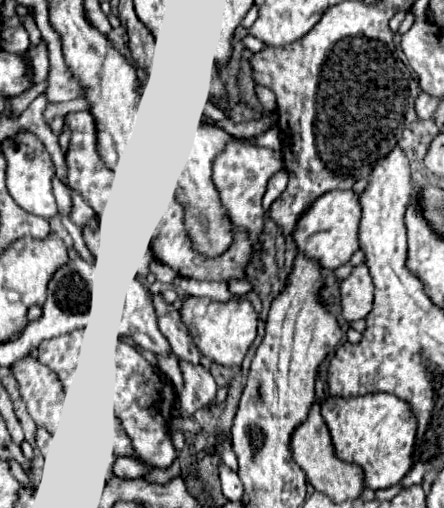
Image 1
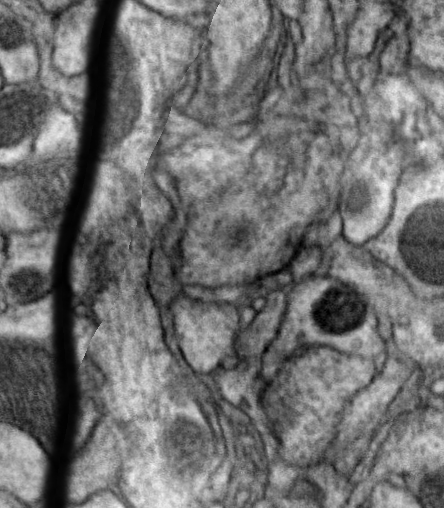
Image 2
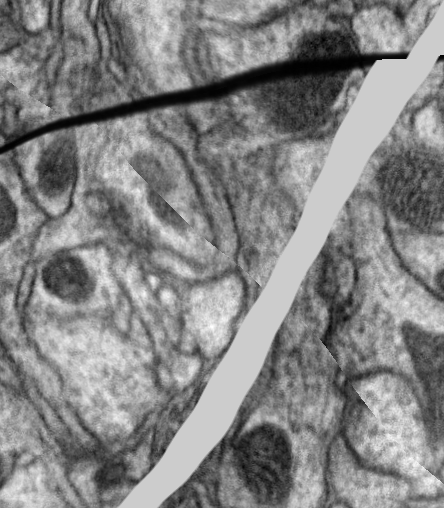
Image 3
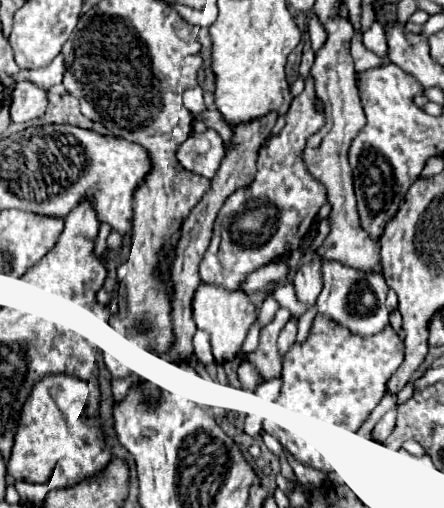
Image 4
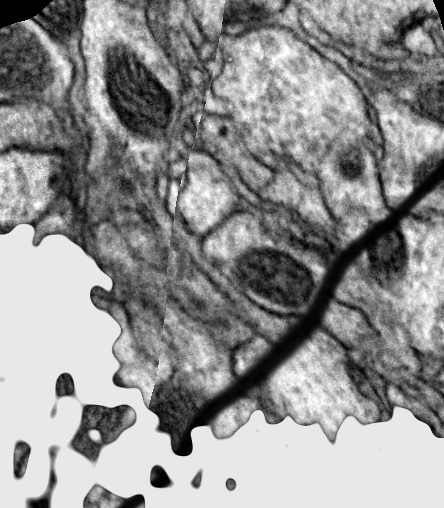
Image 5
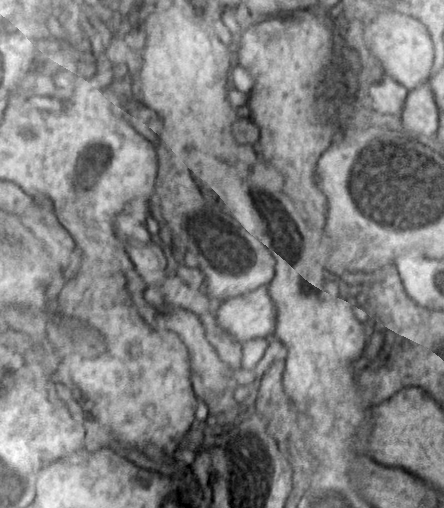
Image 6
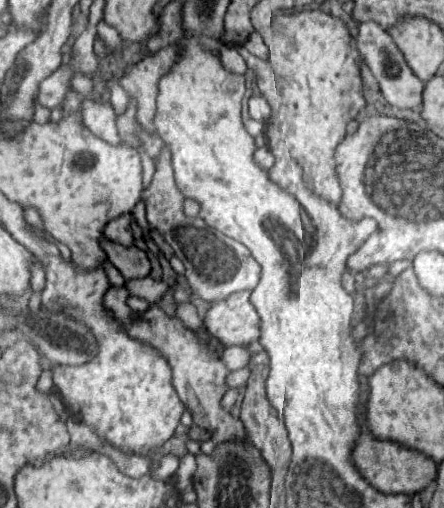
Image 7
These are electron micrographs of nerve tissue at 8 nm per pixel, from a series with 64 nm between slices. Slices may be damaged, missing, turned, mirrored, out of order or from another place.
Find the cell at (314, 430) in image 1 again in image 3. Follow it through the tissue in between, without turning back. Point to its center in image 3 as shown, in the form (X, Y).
(371, 494)

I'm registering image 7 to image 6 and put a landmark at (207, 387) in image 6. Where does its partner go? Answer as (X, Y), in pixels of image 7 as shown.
(191, 394)

